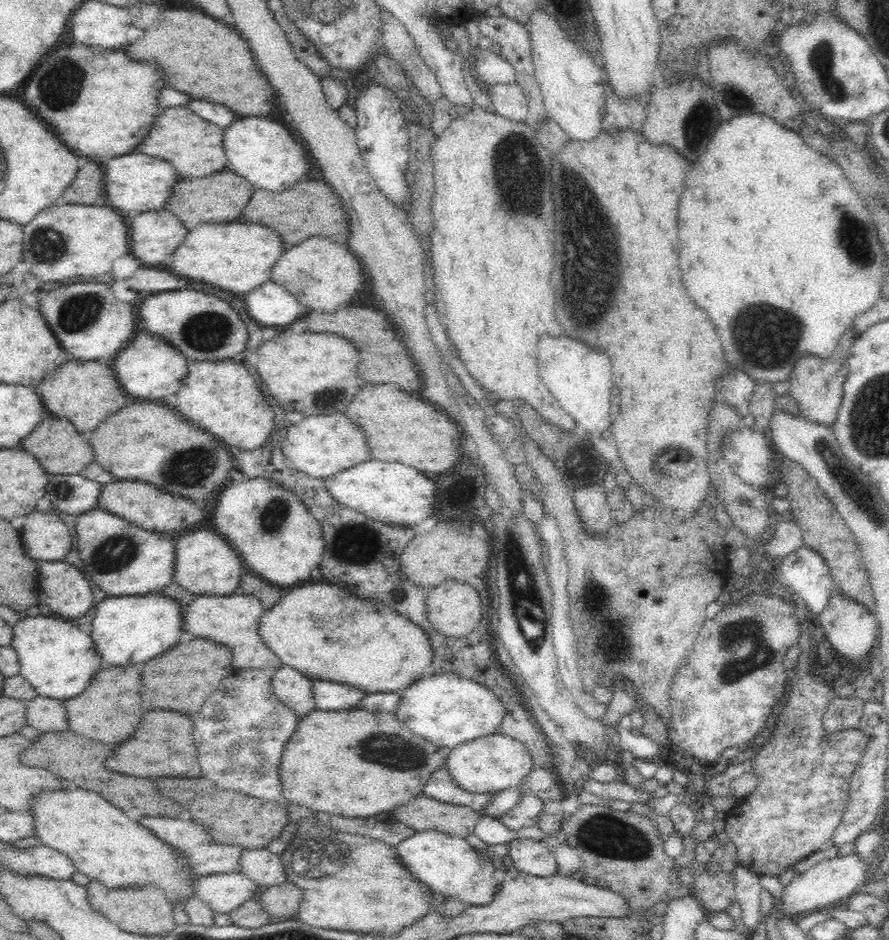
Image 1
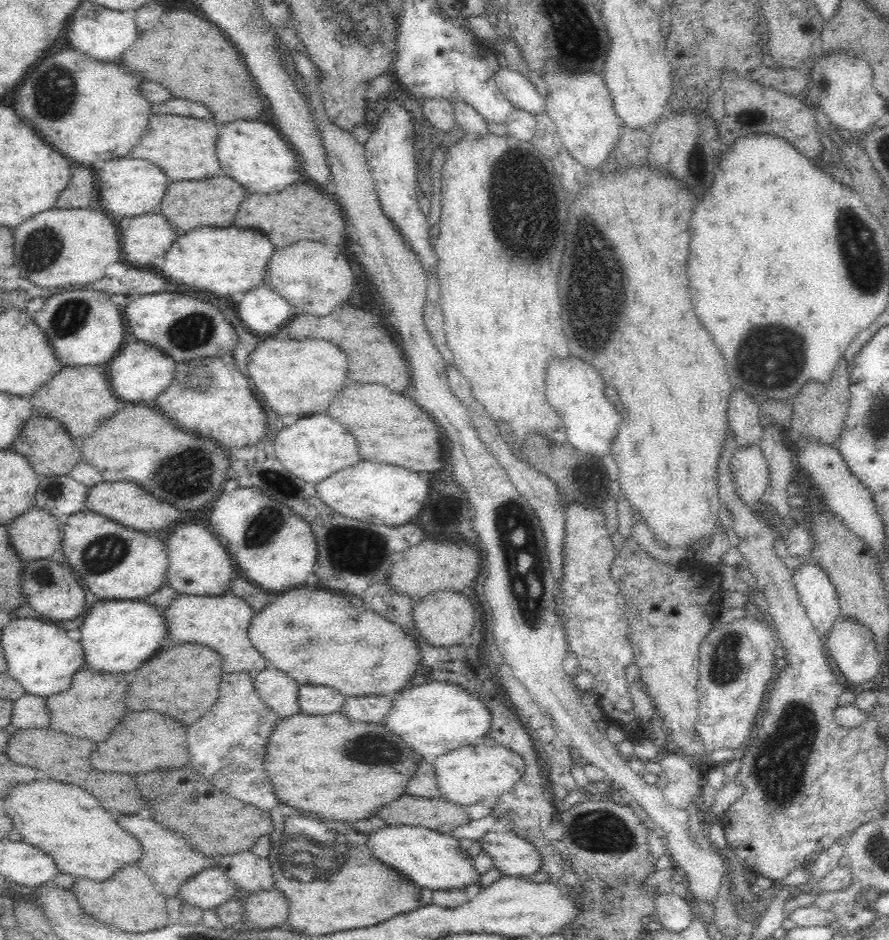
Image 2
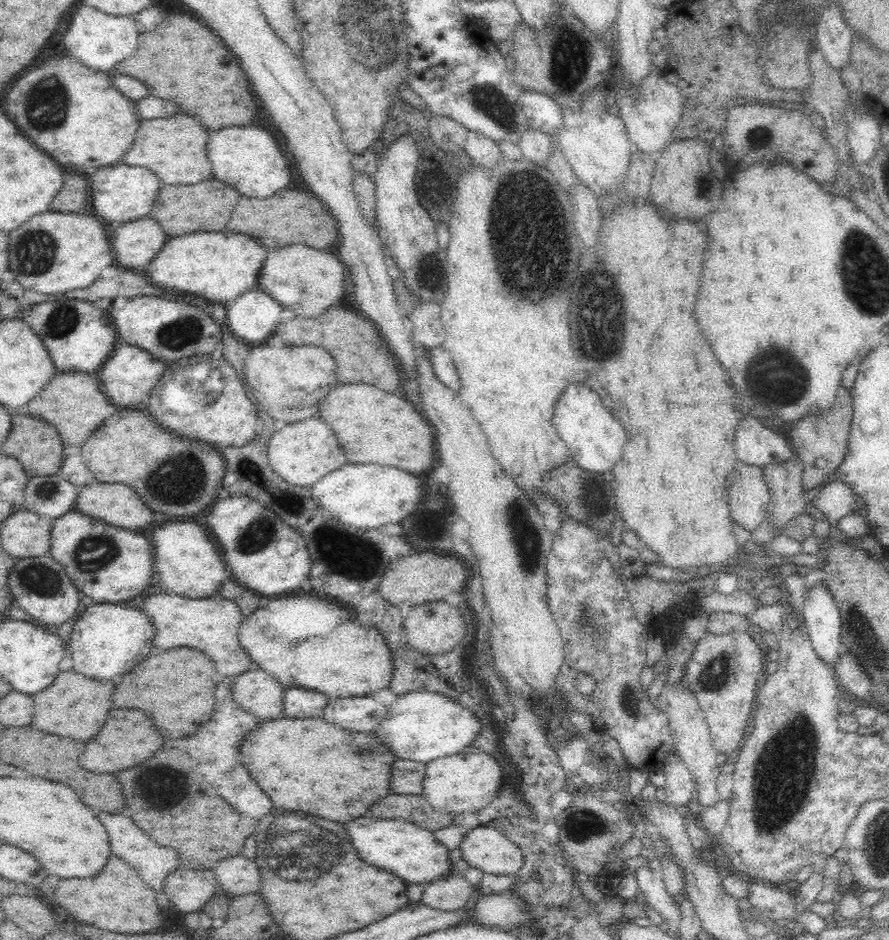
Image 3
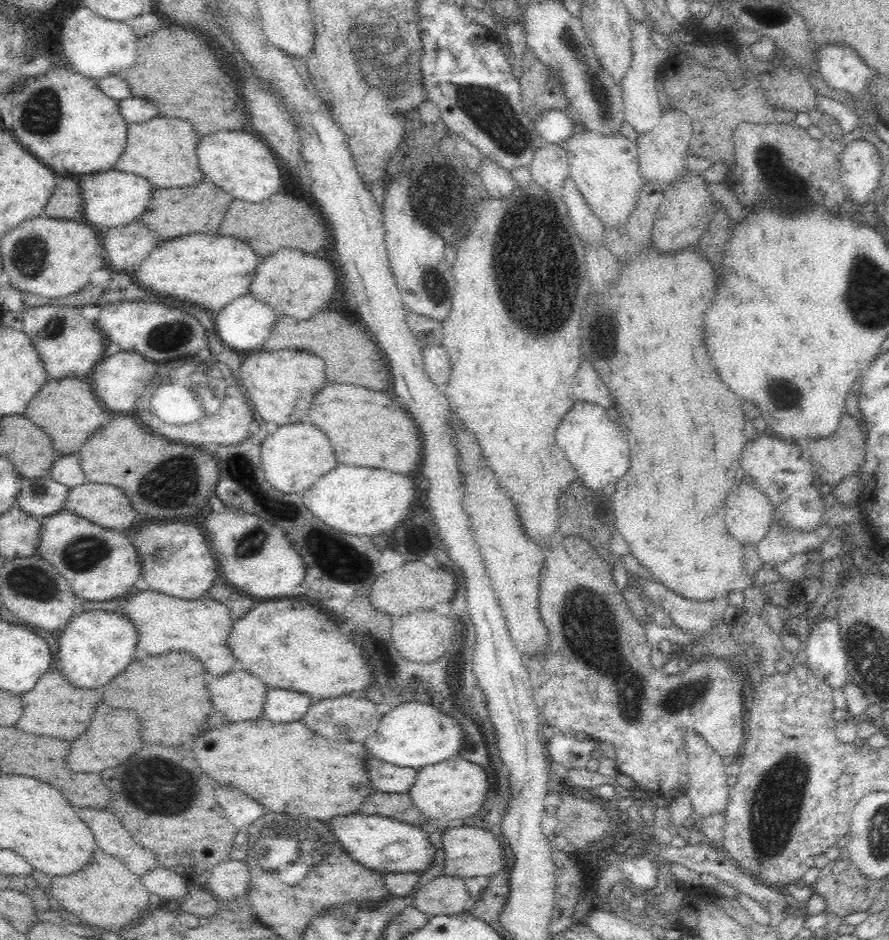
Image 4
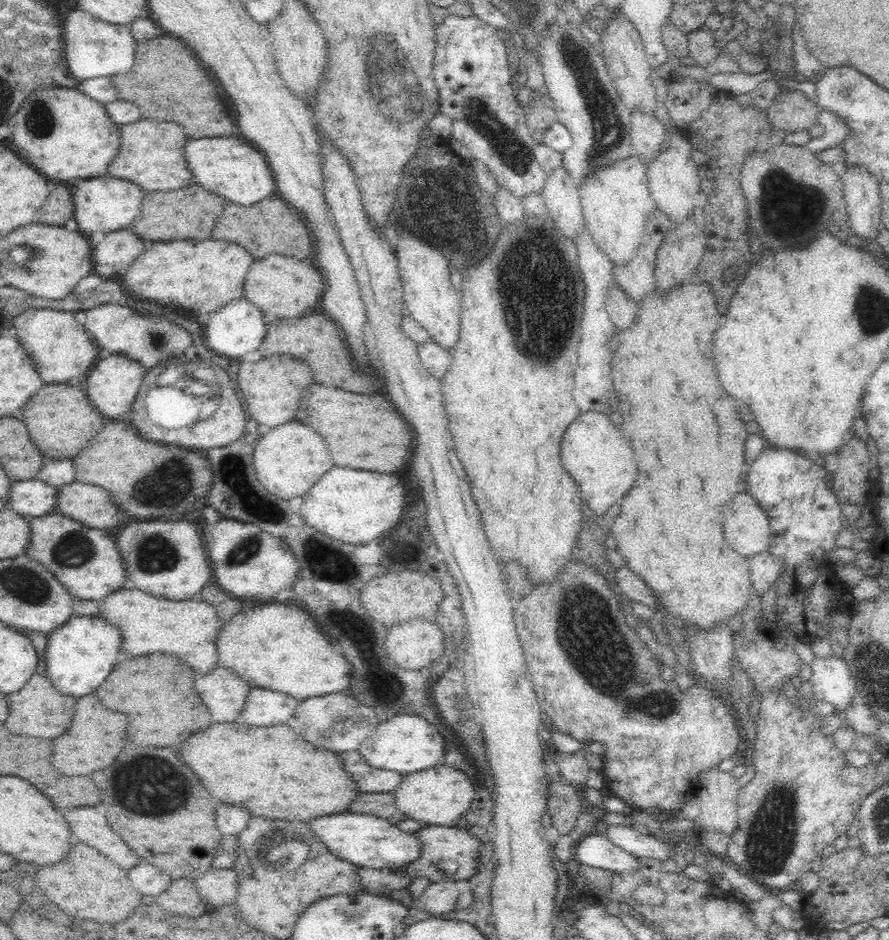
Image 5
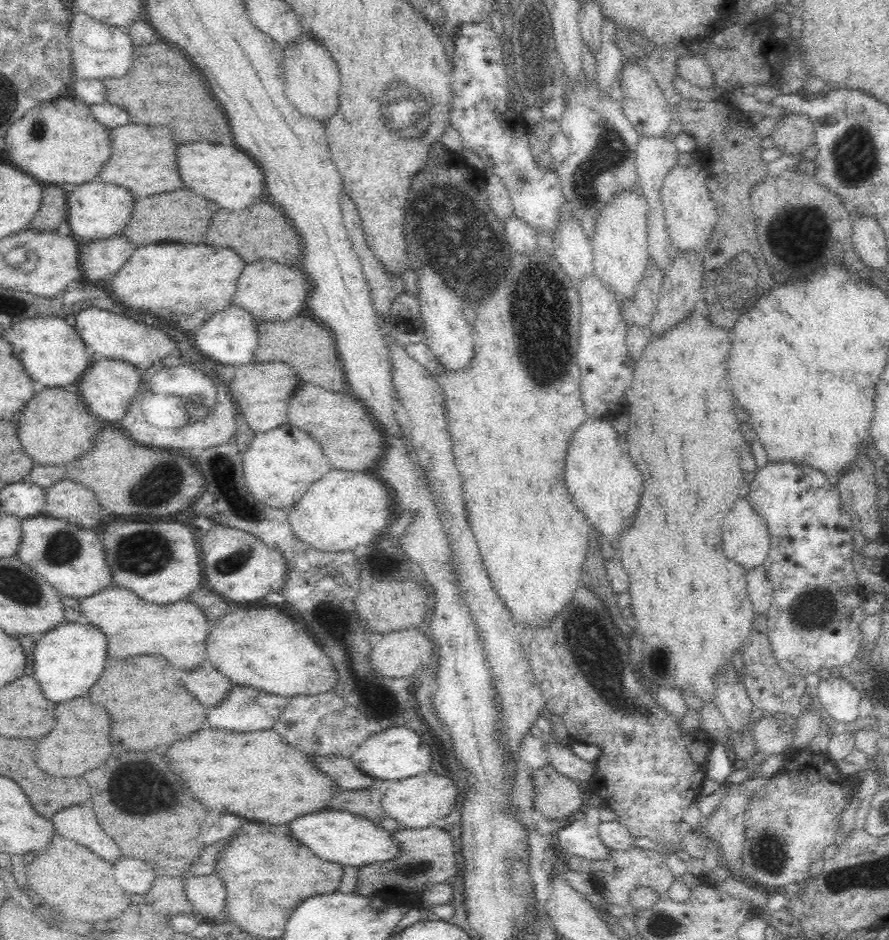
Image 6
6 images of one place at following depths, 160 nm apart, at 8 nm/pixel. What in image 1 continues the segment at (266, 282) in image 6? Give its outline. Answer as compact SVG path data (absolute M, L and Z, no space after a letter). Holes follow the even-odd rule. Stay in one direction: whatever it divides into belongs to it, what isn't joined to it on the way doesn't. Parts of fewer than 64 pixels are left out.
M312 236L304 240L300 246L292 246L282 254L282 258L274 264L270 280L278 284L284 282L284 288L306 308L310 310L320 310L320 312L337 311L341 305L346 305L348 300L352 300L362 288L364 288L364 278L362 274L364 266L360 260L354 258L354 254L344 248L332 244L328 238L318 238Z

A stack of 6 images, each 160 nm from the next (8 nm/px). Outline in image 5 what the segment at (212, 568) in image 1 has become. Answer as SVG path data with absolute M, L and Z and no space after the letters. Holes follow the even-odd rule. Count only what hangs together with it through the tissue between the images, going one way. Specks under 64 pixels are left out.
M148 520L148 522L128 524L124 530L118 532L118 536L114 536L114 540L123 559L126 579L134 584L134 589L145 594L174 602L188 600L205 588L208 580L212 580L211 562L205 546L198 536L196 526L186 520L178 520L178 522L150 522Z

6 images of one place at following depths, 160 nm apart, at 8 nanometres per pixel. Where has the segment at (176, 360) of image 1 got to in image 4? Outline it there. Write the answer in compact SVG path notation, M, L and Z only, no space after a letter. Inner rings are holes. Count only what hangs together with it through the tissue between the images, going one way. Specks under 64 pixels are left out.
M111 349L90 373L90 380L97 398L109 412L130 412L157 372L157 363L136 352Z

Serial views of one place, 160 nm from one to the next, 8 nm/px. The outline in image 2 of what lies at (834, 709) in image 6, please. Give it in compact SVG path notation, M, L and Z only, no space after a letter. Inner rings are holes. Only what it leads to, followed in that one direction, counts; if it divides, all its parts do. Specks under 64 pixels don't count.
M815 563L800 566L792 573L792 579L812 626L822 640L826 640L835 622L841 618L835 587Z

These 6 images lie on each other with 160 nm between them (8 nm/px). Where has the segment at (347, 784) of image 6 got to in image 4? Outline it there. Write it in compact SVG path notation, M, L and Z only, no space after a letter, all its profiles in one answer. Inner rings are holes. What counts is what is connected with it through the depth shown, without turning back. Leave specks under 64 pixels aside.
M374 756L364 758L374 792L407 793L419 769L404 768L378 760Z

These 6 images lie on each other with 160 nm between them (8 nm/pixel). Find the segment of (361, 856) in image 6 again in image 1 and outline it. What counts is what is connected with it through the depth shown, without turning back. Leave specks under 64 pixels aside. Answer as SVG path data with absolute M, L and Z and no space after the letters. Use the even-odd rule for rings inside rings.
M415 831L412 836L400 840L394 846L404 866L420 882L433 891L441 892L467 905L488 904L500 885L494 879L493 861L481 851L474 849L464 837L440 831Z

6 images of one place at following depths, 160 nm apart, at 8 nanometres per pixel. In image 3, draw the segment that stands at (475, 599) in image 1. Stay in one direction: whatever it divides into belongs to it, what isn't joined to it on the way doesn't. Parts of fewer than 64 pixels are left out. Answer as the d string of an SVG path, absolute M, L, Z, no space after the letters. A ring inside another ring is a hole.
M432 601L416 605L405 610L402 622L401 636L408 643L408 647L428 654L431 658L450 654L454 646L458 646L464 638L464 619L458 608L451 608L442 601Z

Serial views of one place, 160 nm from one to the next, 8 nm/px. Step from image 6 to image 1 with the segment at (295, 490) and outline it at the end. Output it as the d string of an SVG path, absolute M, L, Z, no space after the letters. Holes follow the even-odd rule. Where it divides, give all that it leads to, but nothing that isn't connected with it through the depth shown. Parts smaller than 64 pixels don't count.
M344 414L308 416L302 422L290 425L281 436L280 449L290 465L317 479L328 478L370 458L366 436Z

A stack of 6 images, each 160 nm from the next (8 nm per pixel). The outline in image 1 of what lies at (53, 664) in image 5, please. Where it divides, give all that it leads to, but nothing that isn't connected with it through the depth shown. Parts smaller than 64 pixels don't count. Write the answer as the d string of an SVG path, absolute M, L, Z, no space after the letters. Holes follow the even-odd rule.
M158 593L106 597L106 600L101 600L95 606L90 632L103 666L128 666L146 662L178 642L182 632L182 606L179 601Z

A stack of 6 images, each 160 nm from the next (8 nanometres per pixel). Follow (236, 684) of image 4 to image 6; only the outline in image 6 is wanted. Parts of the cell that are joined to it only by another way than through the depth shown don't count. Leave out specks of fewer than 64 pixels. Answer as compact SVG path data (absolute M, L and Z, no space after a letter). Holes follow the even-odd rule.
M208 661L194 670L188 670L186 676L182 676L182 682L206 708L216 706L228 694L228 690L235 686Z

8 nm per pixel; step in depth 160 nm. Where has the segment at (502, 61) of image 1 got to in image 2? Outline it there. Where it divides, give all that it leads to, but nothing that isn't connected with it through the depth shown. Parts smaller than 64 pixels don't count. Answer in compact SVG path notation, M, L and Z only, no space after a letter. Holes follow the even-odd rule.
M502 68L495 74L495 81L514 108L522 109L534 117L546 113L546 98L524 75L512 68Z

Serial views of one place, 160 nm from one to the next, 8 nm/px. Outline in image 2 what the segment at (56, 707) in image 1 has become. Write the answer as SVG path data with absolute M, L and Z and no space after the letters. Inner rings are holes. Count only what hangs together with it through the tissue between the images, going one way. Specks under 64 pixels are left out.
M26 692L20 698L16 698L12 702L10 724L18 729L50 726L45 699Z

